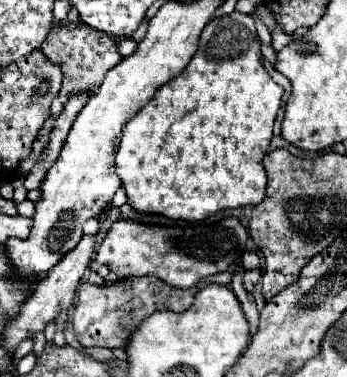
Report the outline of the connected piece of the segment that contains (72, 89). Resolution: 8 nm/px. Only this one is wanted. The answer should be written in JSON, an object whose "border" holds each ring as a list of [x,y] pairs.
{"border":[[[62,20],[58,32],[50,30],[46,40],[42,42],[40,50],[52,64],[58,64],[62,68],[62,88],[50,106],[52,118],[60,116],[60,112],[64,110],[66,102],[72,96],[76,96],[76,94],[92,96],[94,90],[102,84],[104,74],[122,60],[122,56],[118,54],[116,42],[112,42],[106,34],[100,34],[100,32],[92,30],[90,26],[80,26],[80,22],[70,22],[70,20]]]}

